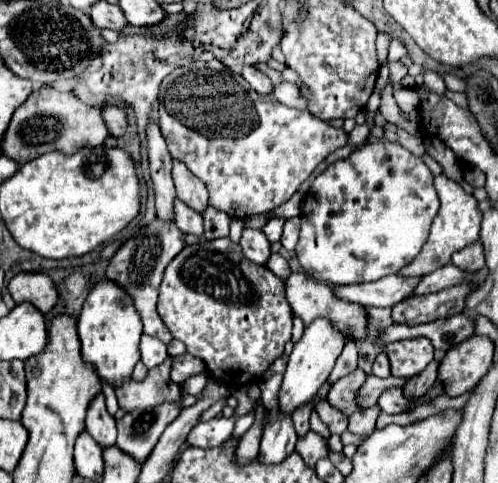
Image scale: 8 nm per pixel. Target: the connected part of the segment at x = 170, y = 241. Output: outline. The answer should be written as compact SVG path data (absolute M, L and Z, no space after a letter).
M156 217L152 219L144 229L136 231L134 237L130 237L110 259L108 269L106 269L106 277L112 281L120 281L120 285L124 285L128 289L128 293L132 295L136 309L142 317L144 323L144 333L146 335L156 335L158 339L162 339L166 345L172 341L172 335L168 335L168 329L164 327L162 319L158 317L156 311L156 301L158 301L158 285L160 279L164 275L164 267L186 247L186 233L180 231L176 225Z

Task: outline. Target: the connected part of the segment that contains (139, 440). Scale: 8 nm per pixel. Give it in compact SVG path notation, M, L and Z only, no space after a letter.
M180 393L178 403L162 403L150 409L134 409L126 413L122 419L116 421L118 425L116 445L124 453L136 457L138 463L144 463L144 459L148 459L148 455L152 453L164 429L180 415L182 409L194 403L196 403L194 395Z

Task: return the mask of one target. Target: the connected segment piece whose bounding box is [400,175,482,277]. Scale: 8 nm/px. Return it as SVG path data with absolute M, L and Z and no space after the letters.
M446 175L434 177L434 189L436 189L438 199L440 199L440 209L438 209L438 215L430 227L430 237L424 243L422 251L416 255L416 259L400 269L400 275L406 275L406 277L428 275L428 273L444 267L450 261L452 253L464 249L468 243L474 243L480 237L478 233L480 233L482 213L476 207L478 205L476 199L472 195L468 195L456 181L448 179Z

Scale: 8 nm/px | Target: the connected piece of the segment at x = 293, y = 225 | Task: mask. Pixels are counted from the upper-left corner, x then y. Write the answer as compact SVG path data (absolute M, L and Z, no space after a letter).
M292 217L284 225L284 233L282 233L280 243L286 251L294 251L296 243L298 243L298 237L300 237L300 217Z

